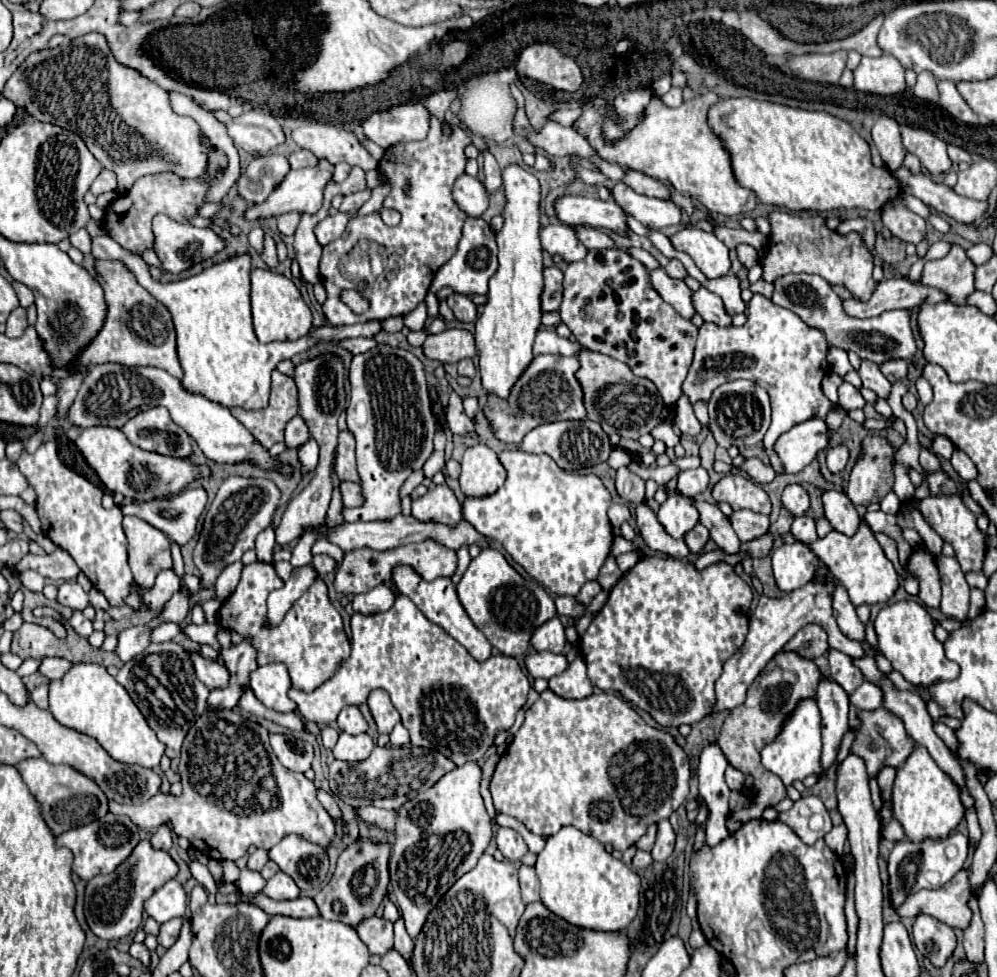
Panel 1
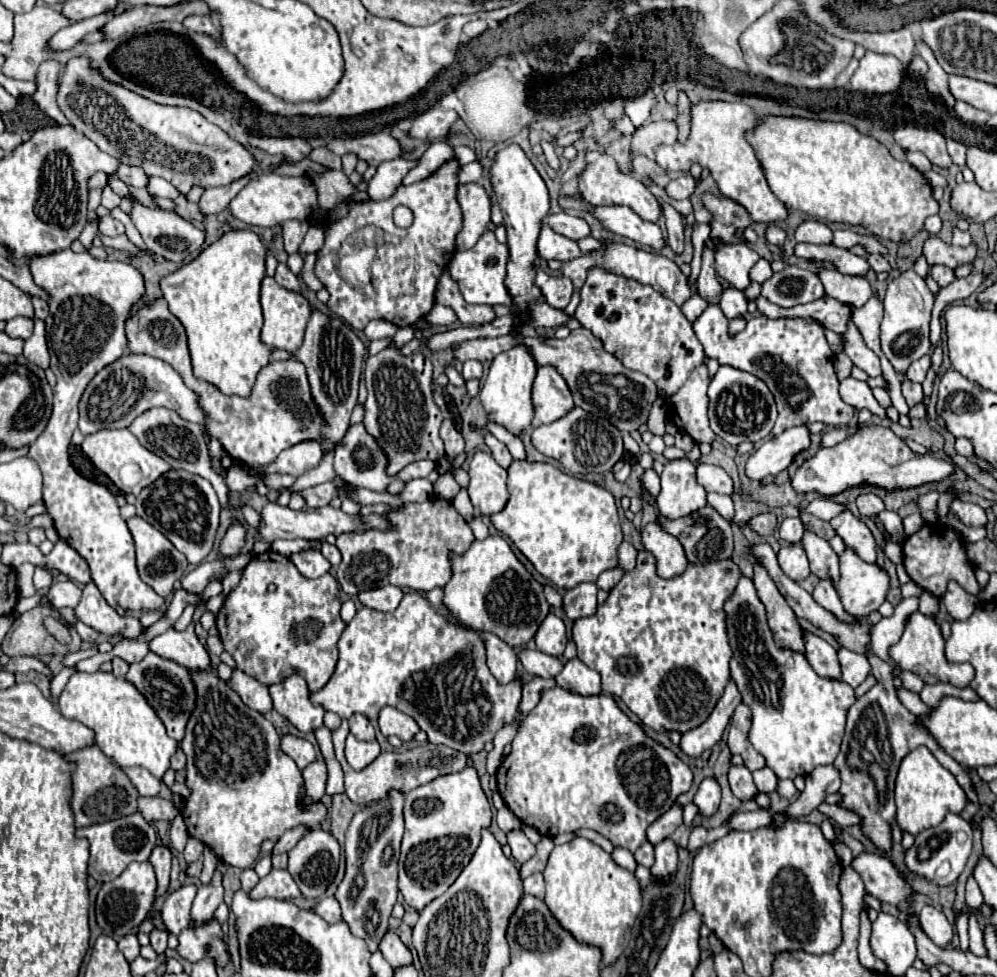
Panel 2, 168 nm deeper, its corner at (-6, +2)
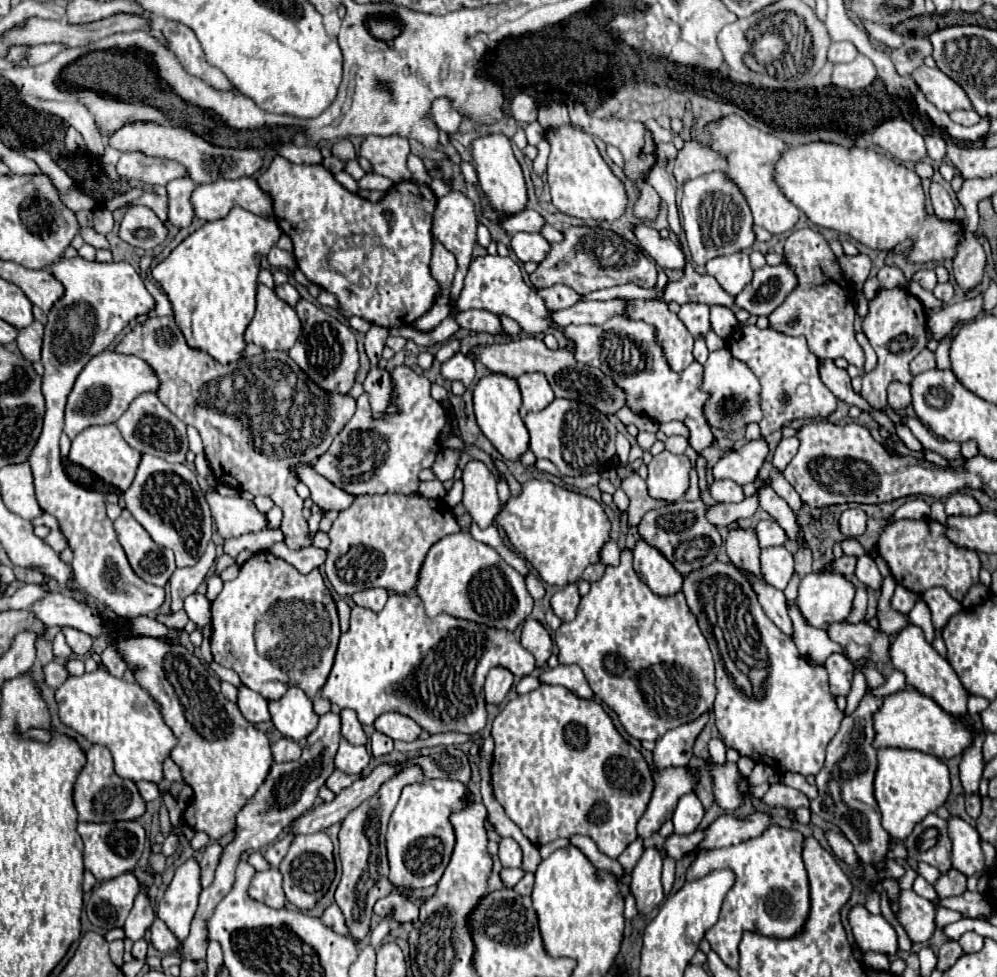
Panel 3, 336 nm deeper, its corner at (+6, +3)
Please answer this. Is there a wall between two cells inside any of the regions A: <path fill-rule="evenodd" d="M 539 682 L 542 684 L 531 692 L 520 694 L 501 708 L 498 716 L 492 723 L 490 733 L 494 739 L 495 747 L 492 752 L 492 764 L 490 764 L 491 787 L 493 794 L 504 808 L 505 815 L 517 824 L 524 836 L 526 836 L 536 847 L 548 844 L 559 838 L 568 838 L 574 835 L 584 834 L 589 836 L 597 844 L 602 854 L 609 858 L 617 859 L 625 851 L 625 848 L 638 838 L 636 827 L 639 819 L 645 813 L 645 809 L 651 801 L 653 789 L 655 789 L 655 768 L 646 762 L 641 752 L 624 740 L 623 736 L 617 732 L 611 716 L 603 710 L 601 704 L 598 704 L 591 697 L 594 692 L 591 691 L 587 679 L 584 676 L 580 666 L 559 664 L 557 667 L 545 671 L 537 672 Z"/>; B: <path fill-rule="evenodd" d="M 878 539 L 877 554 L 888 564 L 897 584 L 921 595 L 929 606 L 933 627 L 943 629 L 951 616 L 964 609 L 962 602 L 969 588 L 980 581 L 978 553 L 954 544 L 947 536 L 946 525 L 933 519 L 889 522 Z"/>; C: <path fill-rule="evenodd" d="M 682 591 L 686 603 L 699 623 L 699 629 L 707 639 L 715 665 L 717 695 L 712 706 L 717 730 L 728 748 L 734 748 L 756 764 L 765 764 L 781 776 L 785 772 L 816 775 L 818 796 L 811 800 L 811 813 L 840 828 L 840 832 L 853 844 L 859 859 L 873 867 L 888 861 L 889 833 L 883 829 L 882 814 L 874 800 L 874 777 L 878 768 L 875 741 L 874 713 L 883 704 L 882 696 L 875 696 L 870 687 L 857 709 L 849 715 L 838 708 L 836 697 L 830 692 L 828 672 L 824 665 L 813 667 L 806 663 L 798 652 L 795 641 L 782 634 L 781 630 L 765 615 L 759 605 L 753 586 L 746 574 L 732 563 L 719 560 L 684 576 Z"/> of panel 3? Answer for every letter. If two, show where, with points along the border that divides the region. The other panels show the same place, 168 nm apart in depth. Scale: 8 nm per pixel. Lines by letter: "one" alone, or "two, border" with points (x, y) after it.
A: two, border (542, 683), (563, 685), (572, 693), (590, 699)
B: two, border (920, 594), (929, 587), (940, 585), (961, 603)
C: two, border (844, 715), (838, 730), (826, 745), (824, 762), (816, 774)

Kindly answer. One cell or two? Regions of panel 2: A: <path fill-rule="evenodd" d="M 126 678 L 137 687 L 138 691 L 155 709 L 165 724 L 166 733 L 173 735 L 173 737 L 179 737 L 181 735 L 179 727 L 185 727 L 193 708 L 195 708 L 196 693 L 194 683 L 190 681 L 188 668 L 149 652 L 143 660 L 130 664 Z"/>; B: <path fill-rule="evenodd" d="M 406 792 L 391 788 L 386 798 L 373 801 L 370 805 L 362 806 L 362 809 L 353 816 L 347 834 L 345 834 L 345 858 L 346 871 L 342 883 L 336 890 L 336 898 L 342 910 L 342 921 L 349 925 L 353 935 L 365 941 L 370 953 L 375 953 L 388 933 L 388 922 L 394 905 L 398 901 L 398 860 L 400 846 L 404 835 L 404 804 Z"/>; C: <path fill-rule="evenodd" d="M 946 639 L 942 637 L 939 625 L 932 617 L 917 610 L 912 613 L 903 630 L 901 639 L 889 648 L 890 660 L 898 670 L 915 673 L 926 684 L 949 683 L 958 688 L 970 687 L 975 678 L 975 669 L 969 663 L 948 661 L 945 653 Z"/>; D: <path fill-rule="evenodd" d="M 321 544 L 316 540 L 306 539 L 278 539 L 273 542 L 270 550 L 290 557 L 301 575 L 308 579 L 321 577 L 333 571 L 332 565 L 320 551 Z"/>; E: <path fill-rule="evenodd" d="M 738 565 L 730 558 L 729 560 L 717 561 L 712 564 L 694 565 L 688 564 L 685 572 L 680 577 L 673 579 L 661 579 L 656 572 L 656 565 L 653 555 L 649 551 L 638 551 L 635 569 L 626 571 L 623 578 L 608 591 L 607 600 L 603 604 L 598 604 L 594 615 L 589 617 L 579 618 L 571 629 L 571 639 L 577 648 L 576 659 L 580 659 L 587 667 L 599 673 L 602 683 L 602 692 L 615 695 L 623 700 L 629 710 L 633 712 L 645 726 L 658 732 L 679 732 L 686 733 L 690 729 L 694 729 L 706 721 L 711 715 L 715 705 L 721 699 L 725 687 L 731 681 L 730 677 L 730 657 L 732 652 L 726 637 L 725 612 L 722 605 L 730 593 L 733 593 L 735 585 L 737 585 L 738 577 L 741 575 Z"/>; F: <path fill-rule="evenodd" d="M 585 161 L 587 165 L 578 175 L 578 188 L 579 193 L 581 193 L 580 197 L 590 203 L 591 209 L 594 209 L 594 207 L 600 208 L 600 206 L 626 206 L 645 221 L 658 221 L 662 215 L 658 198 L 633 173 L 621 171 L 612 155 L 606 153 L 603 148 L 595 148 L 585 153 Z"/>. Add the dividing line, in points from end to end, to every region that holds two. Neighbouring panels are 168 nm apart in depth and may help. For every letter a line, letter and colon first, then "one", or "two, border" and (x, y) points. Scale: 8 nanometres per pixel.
A: one
B: one
C: one
D: two, border (319, 550), (316, 548), (305, 548), (293, 552), (289, 556)
E: one
F: one

